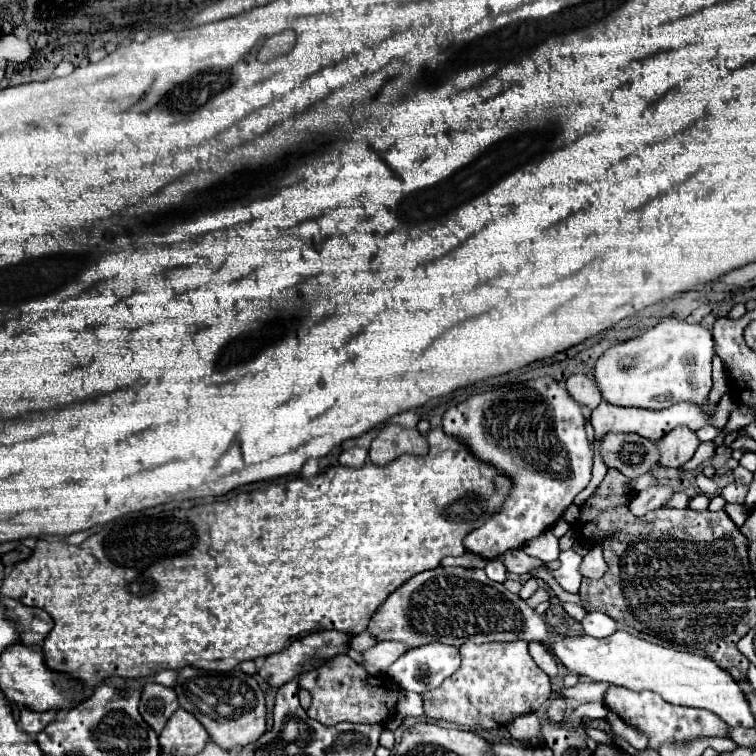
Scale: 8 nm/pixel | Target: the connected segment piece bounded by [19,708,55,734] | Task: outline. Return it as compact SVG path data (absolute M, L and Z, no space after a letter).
M25 708L21 710L21 728L29 734L39 734L51 720L55 720L55 712L53 716L45 716L41 712L25 712Z

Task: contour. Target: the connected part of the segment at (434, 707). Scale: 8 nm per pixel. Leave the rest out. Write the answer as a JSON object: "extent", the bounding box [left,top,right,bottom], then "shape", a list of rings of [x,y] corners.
{"extent":[423,642,551,728],"shape":[[[489,642],[463,644],[461,666],[439,688],[423,694],[425,716],[433,720],[453,722],[463,728],[501,728],[507,722],[537,712],[551,698],[551,680],[533,662],[527,644],[517,642]]]}

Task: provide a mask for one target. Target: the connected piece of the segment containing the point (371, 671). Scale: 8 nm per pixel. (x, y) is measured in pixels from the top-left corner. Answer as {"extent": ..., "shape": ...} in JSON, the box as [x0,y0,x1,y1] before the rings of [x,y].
{"extent":[361,642,405,676],"shape":[[[381,642],[369,650],[365,650],[363,662],[361,666],[365,668],[365,672],[369,676],[377,676],[377,674],[385,674],[389,664],[393,664],[401,654],[405,652],[405,648],[401,648],[401,644],[395,642]]]}

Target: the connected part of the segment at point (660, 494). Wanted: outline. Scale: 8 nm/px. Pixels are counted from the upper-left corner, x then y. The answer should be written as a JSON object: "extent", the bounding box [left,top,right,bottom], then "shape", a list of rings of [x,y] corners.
{"extent":[631,486,675,516],"shape":[[[651,486],[645,488],[637,494],[637,498],[633,498],[631,502],[631,512],[637,516],[643,516],[649,510],[657,510],[661,506],[665,506],[671,496],[675,494],[675,490],[671,486]]]}

